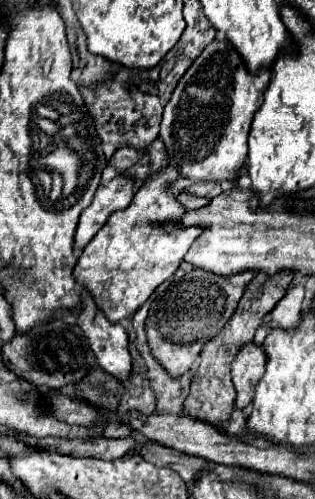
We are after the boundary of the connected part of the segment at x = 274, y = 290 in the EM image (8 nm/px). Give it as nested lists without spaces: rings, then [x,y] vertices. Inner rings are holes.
[[[258,273],[250,285],[244,291],[244,297],[238,303],[236,313],[232,315],[232,319],[226,323],[226,327],[220,331],[220,335],[216,339],[212,339],[210,343],[204,345],[200,359],[198,359],[198,367],[196,373],[192,377],[192,387],[190,387],[190,395],[184,401],[184,415],[188,417],[196,417],[200,421],[206,421],[214,427],[220,427],[220,431],[224,431],[224,423],[230,419],[232,411],[234,411],[234,383],[230,377],[230,363],[236,357],[236,353],[252,343],[256,329],[260,327],[262,319],[266,313],[270,313],[274,309],[274,305],[286,295],[286,287],[292,281],[292,273],[276,273],[276,275],[264,275]]]

